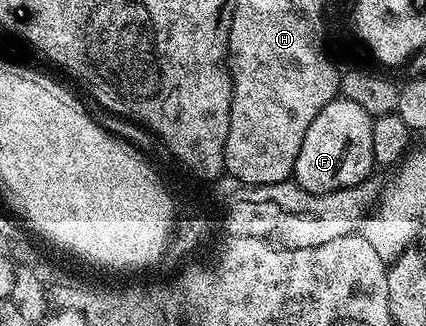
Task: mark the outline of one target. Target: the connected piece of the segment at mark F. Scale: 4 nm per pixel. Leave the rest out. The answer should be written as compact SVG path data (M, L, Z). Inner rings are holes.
M347 99L326 103L302 139L294 170L295 184L311 193L329 193L369 180L374 170L370 147L372 118L366 111L362 111L362 107L358 107L358 103Z

